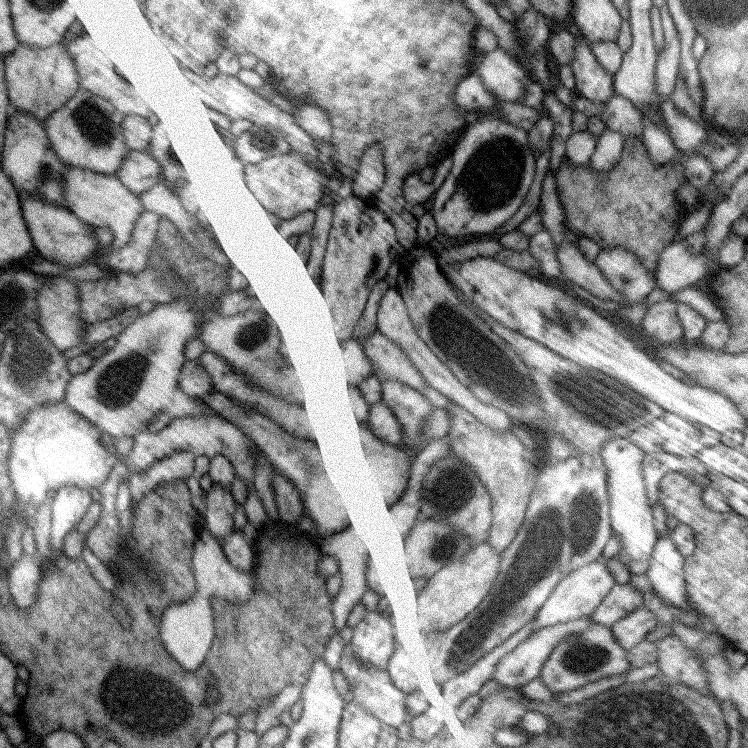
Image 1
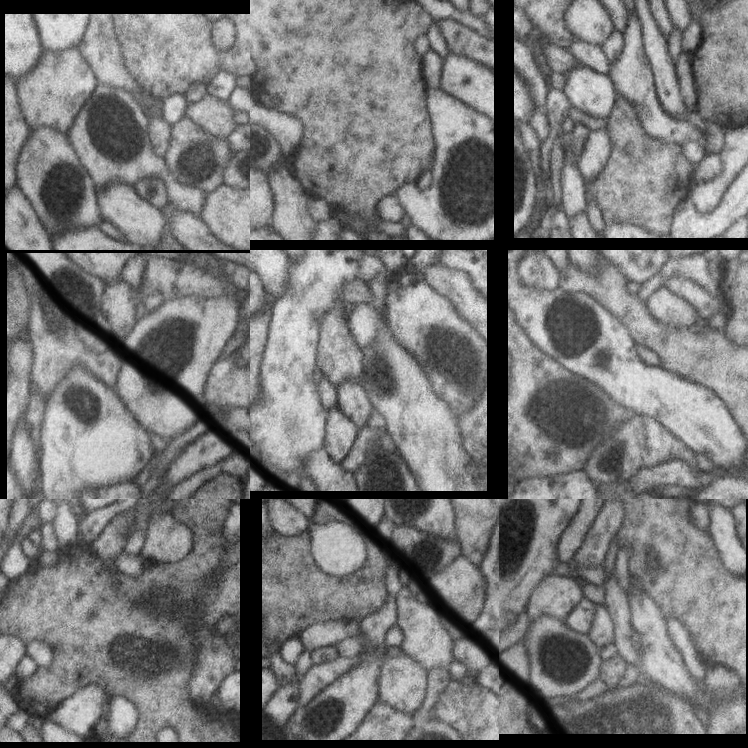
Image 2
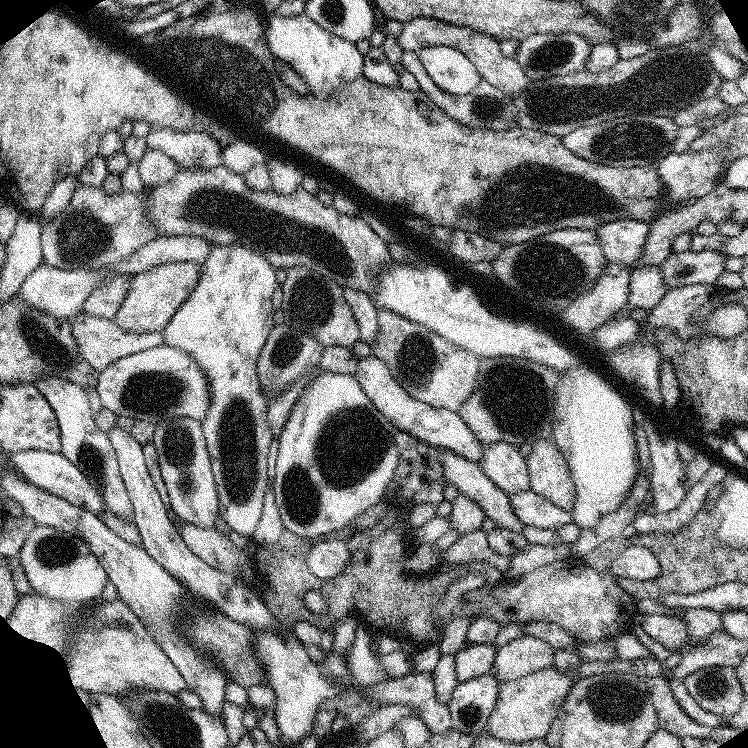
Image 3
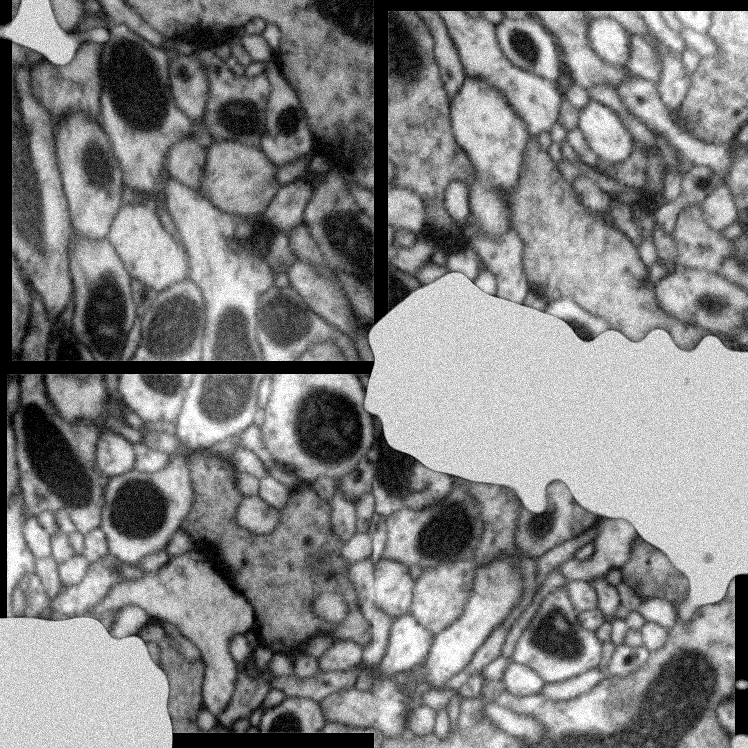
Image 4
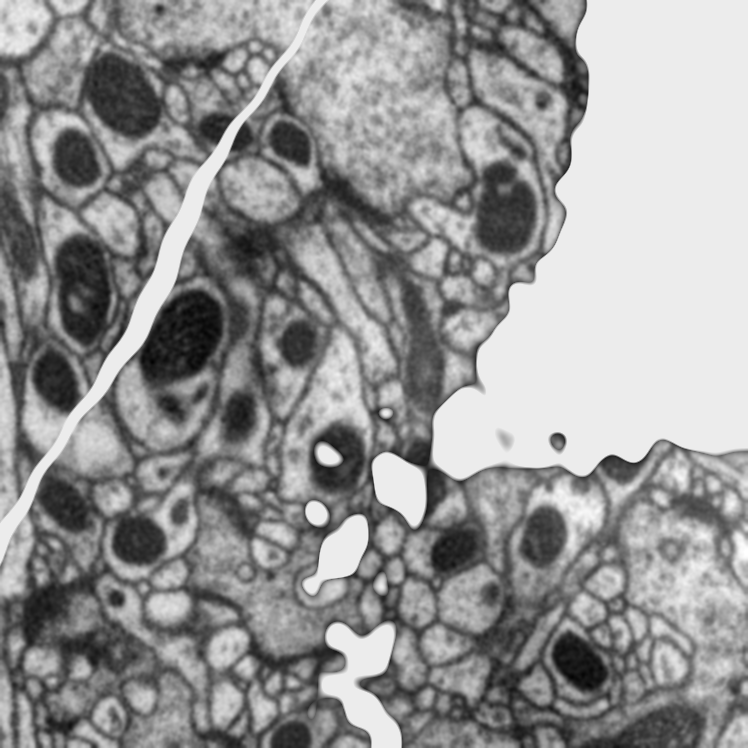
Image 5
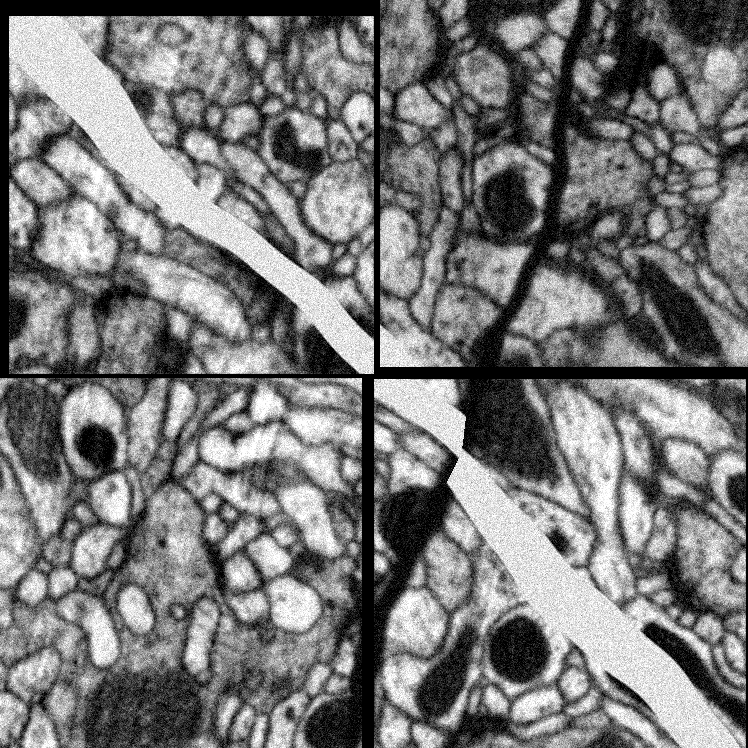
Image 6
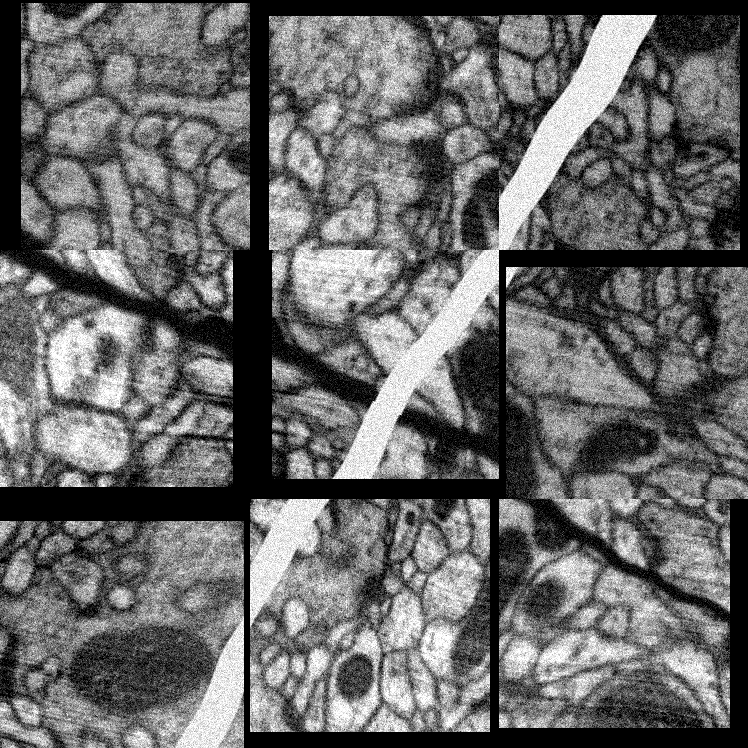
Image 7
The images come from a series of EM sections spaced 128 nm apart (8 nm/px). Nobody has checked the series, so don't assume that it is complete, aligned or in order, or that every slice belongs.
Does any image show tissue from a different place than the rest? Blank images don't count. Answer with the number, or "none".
none

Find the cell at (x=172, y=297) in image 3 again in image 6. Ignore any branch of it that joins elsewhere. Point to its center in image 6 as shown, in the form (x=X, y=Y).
(x=339, y=202)

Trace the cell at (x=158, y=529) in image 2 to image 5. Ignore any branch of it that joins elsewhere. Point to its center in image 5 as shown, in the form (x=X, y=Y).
(x=173, y=575)

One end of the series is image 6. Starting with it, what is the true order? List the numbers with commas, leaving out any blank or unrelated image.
6, 7, 1, 2, 5, 4, 3

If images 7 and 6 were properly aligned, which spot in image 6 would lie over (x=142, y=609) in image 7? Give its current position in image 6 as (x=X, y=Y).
(x=146, y=652)

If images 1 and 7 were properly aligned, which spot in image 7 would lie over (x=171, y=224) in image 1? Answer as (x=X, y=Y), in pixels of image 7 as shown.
(x=163, y=227)

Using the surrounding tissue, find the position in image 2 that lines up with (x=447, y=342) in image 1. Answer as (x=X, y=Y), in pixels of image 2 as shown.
(x=427, y=358)

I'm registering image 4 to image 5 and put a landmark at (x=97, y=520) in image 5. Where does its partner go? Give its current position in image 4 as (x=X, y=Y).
(x=98, y=491)

